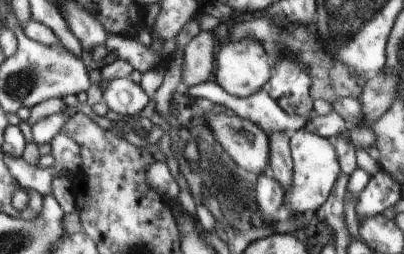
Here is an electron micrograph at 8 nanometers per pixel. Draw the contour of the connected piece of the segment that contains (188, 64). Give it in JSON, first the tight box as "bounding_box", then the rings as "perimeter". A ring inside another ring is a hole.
{"bounding_box":[181,30,214,87],"perimeter":[[[200,30],[183,48],[181,87],[206,81],[214,63],[214,35],[210,30]]]}

